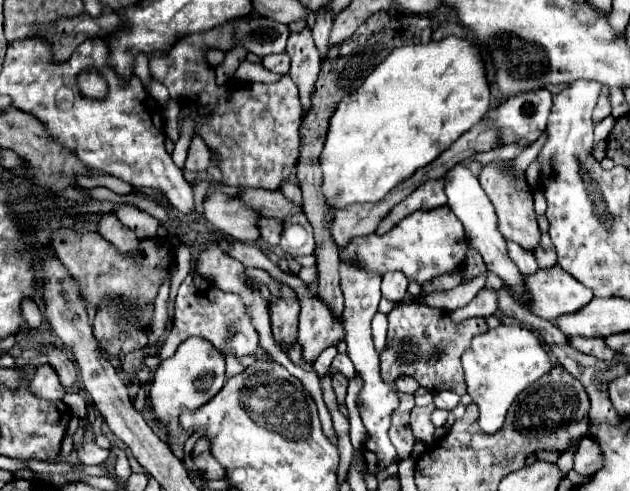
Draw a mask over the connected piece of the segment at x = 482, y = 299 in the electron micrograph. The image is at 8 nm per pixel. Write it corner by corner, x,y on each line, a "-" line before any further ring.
483,288
467,306
449,312
449,316
455,324
461,324
461,320
469,320
471,316
491,316
491,314
495,314
495,306
497,306
497,294
493,290

